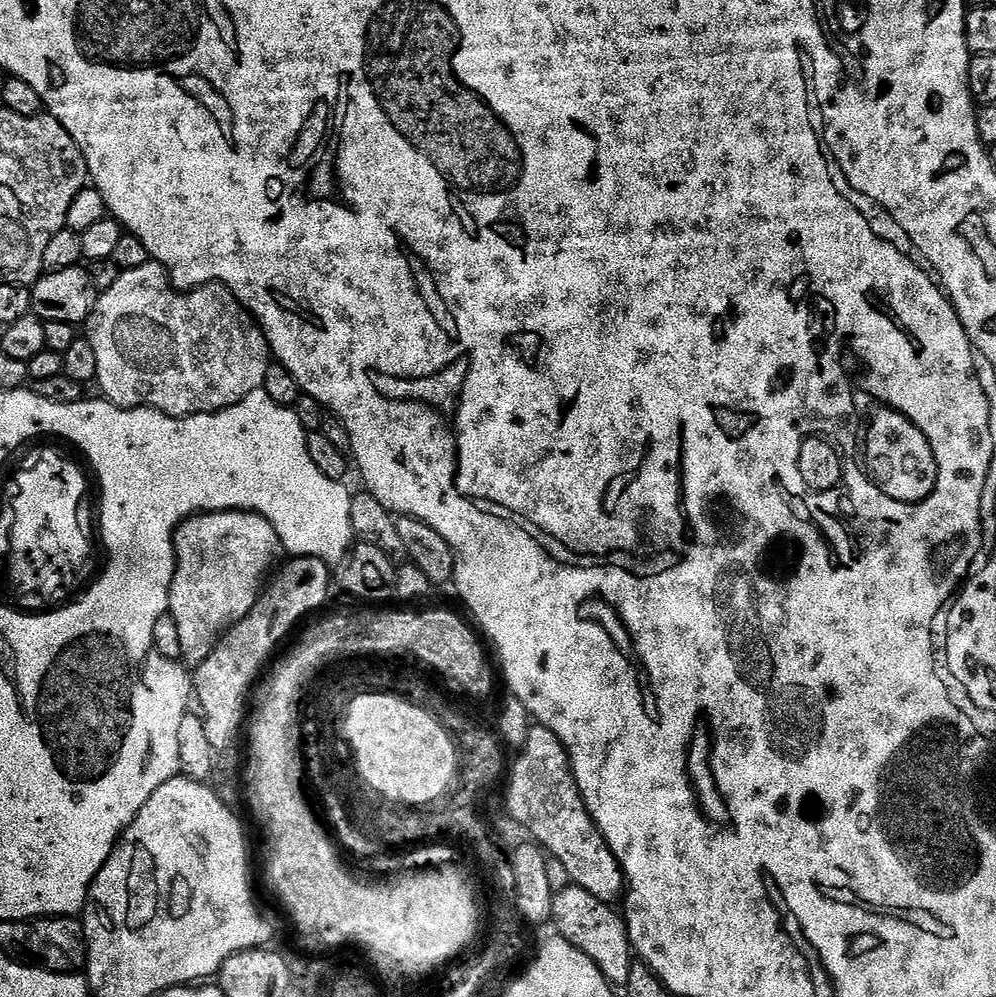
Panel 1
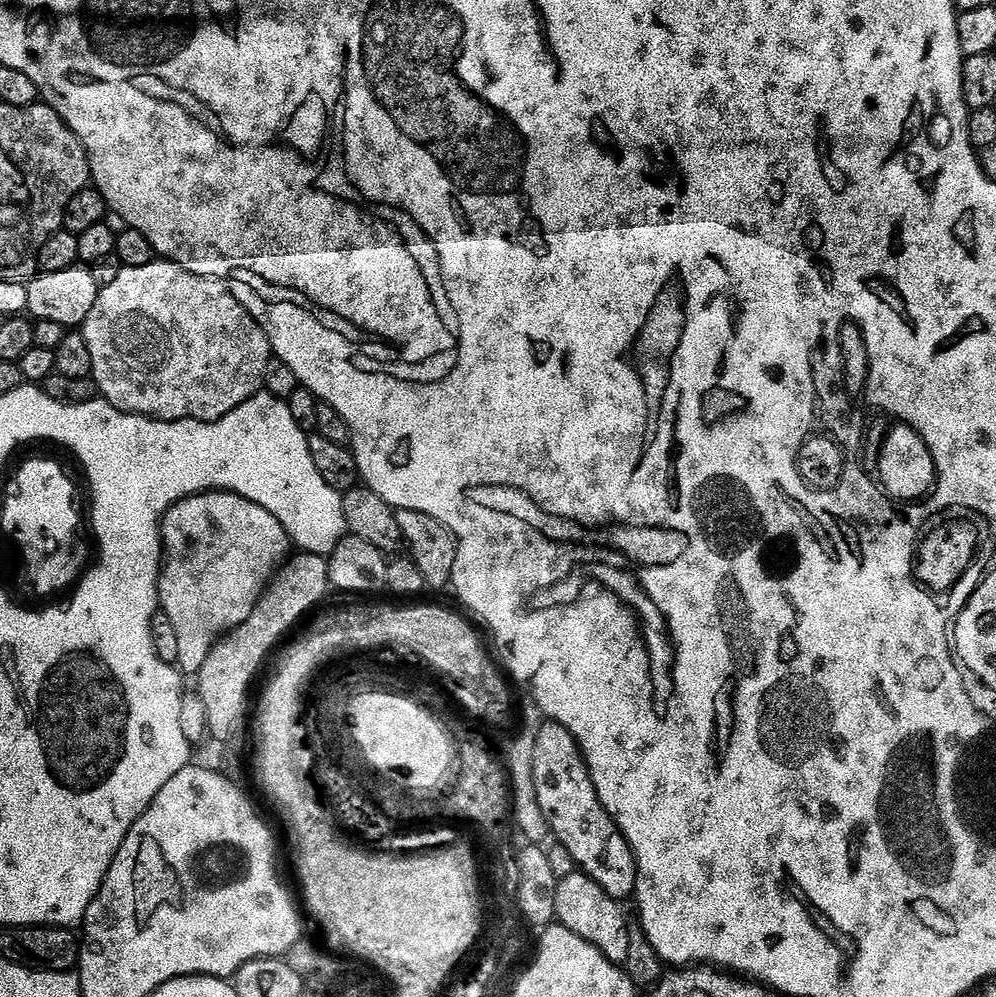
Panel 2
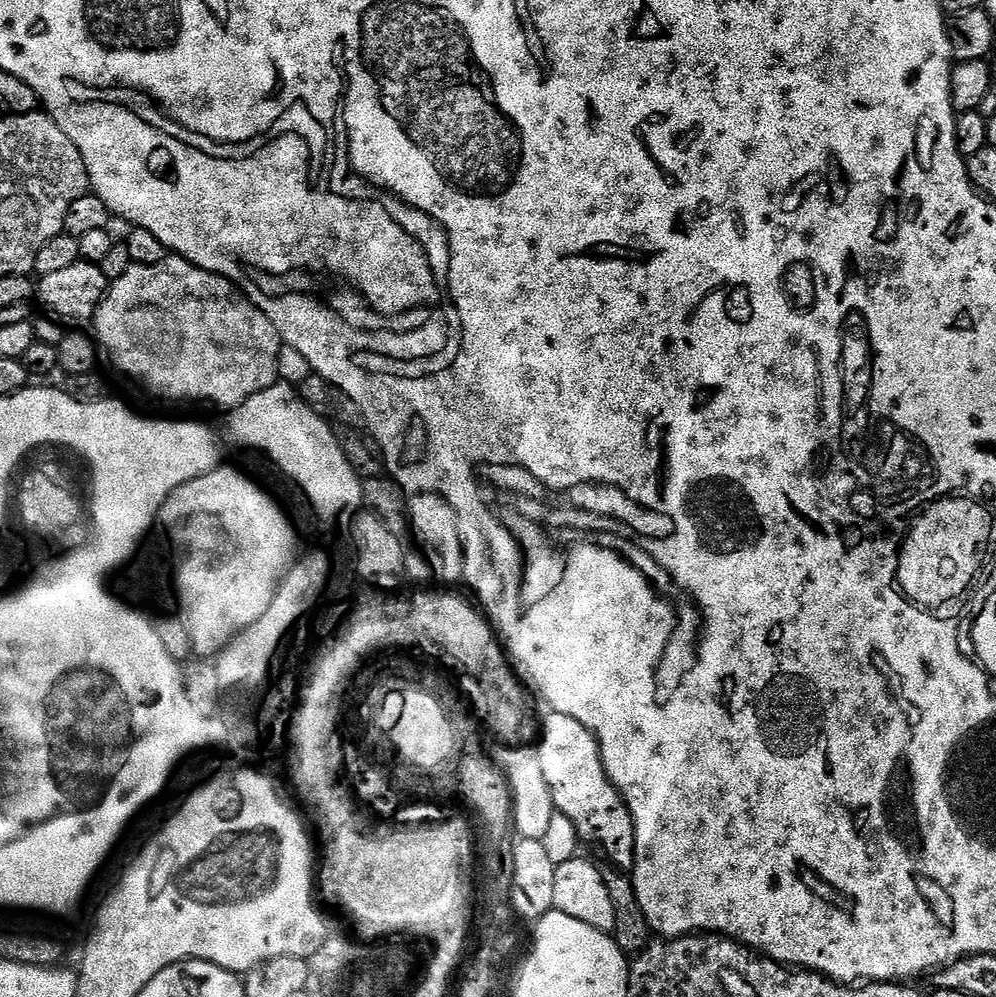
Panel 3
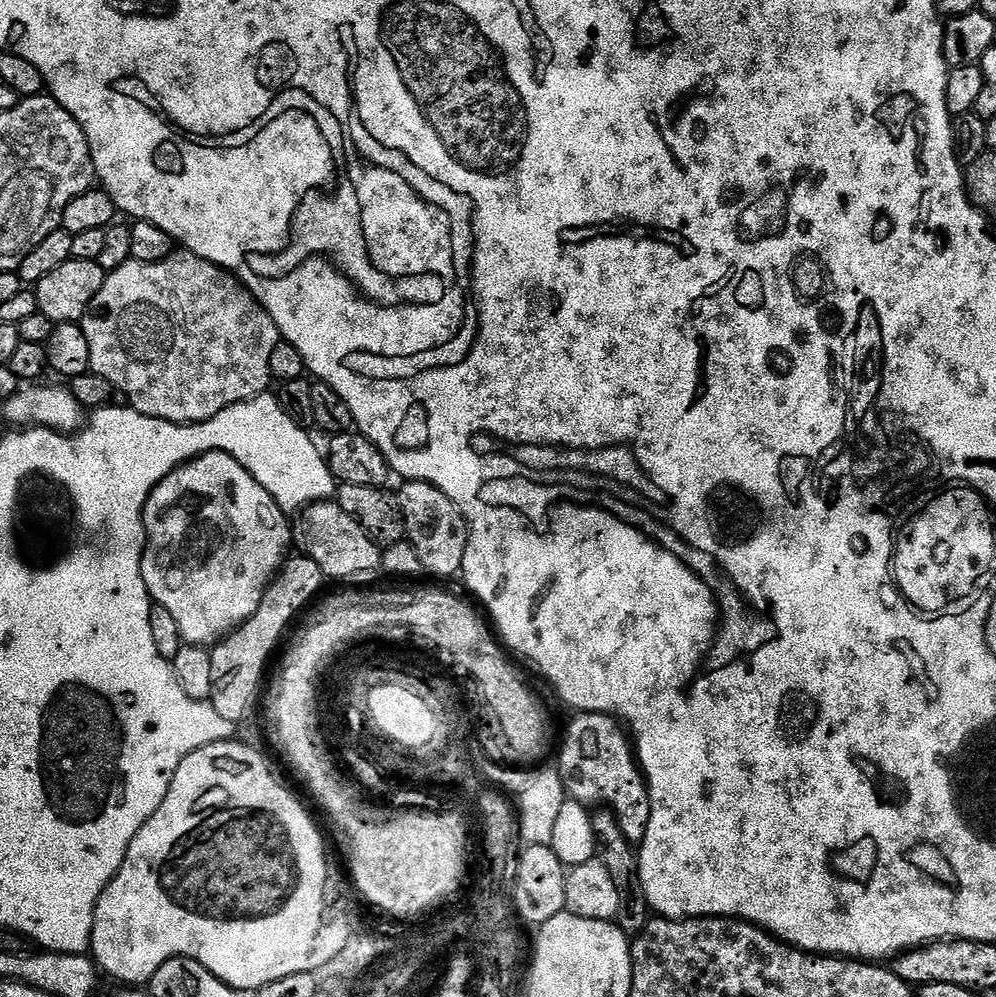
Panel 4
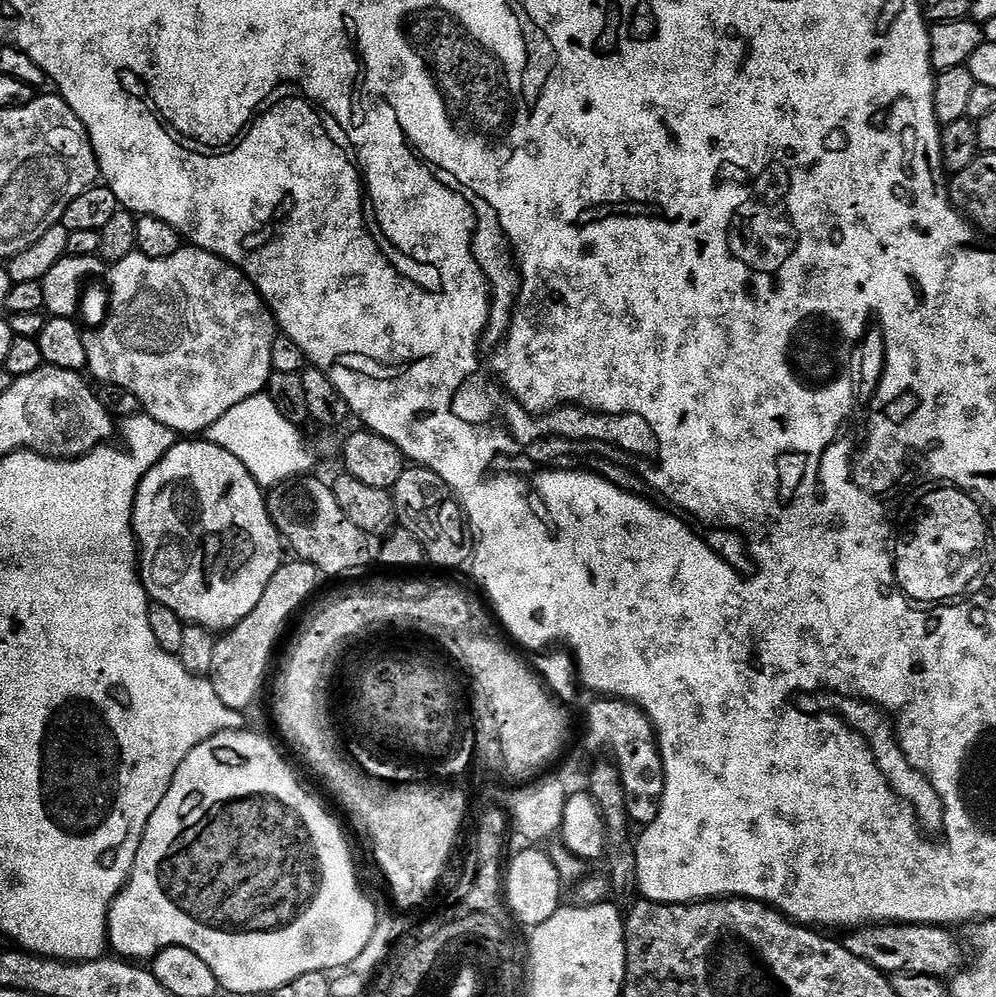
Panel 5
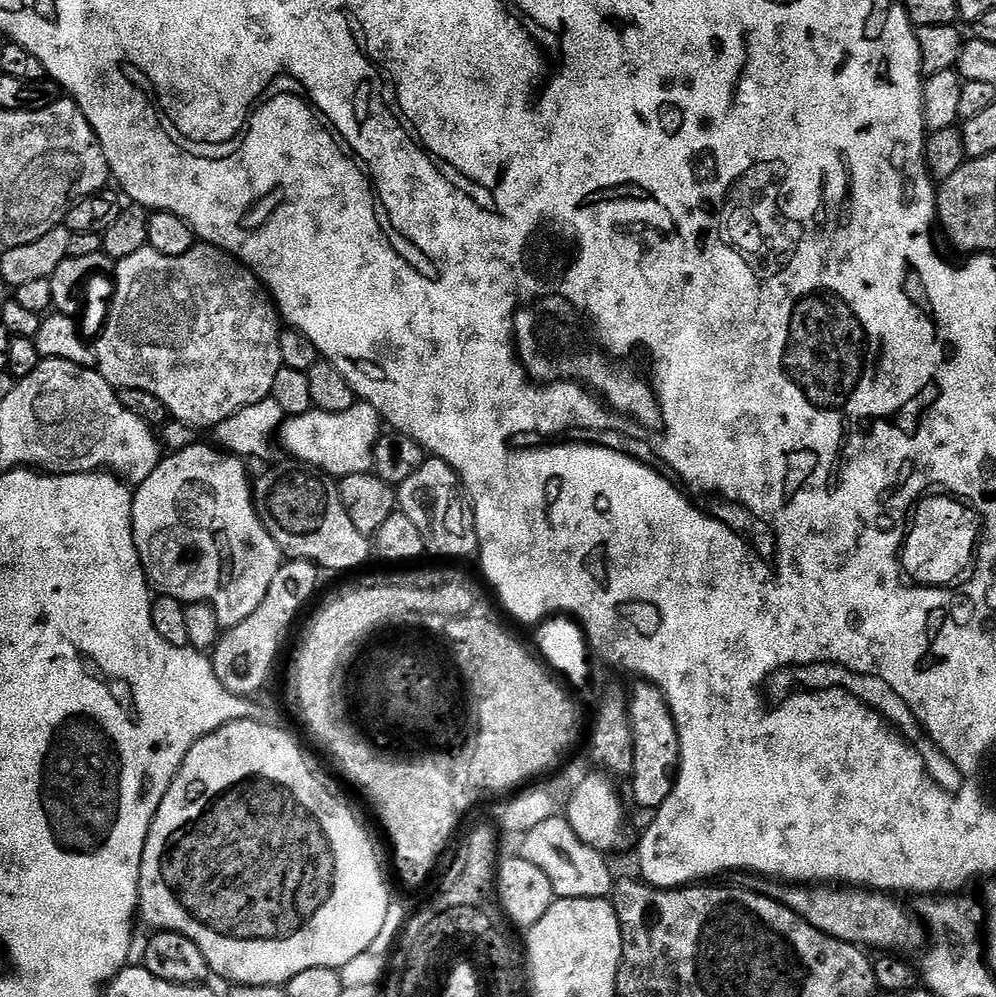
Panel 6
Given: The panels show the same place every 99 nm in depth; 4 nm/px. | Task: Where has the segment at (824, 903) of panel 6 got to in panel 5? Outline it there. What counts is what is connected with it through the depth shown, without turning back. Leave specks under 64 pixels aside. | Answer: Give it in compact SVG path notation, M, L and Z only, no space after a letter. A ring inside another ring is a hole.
M873 924L849 931L842 943L850 954L870 962L870 966L885 974L909 972L948 978L966 964L965 945L952 932L955 931L939 924Z

